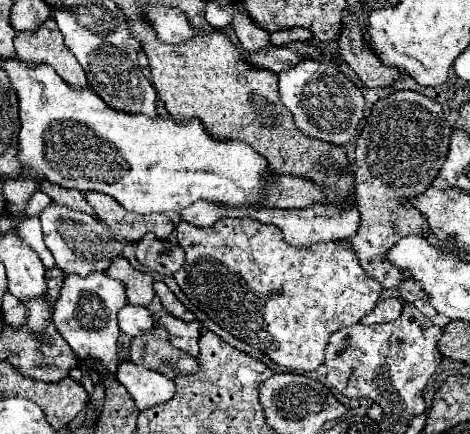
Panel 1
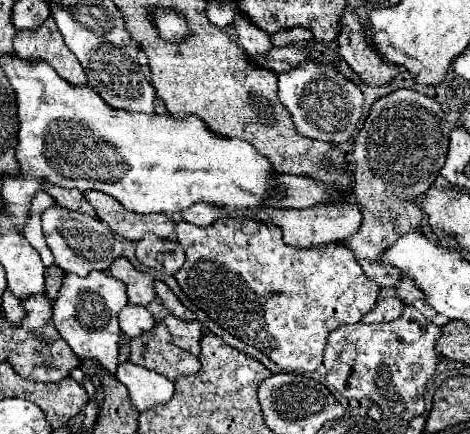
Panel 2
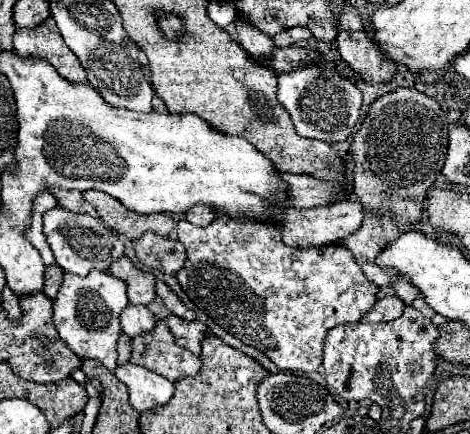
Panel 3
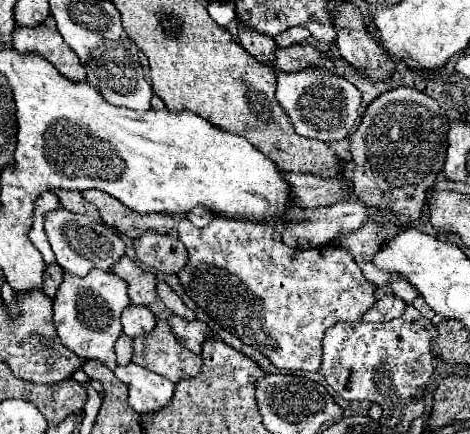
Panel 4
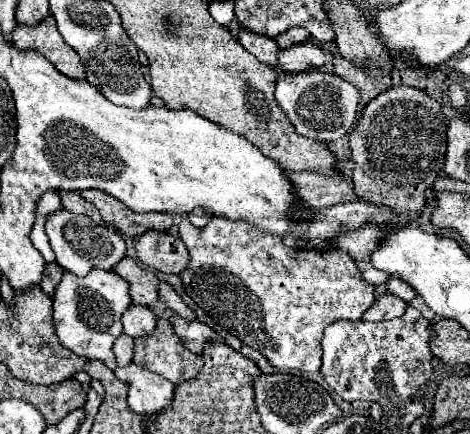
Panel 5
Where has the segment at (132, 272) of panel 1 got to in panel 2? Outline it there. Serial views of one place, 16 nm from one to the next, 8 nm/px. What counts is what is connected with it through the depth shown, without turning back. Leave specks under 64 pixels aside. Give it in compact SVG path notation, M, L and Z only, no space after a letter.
M126 256L114 260L114 264L108 268L108 274L126 284L130 304L148 306L156 298L154 276L150 272L142 272L142 270L134 268Z

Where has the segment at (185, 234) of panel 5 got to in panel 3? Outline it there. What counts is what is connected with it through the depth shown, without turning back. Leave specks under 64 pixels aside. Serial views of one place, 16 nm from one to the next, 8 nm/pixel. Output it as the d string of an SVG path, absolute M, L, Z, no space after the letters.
M216 218L206 228L180 220L176 230L178 240L188 252L188 262L176 274L180 286L184 286L184 292L216 324L240 338L244 344L266 354L280 370L316 372L322 364L322 342L326 330L342 322L362 320L362 316L376 302L378 286L364 278L350 250L342 246L326 244L310 250L290 248L282 242L276 228L266 228L260 222L236 218Z

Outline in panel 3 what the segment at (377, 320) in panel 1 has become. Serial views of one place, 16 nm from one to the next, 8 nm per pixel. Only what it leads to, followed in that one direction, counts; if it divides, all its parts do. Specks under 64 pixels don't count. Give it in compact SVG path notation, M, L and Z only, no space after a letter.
M384 296L380 298L370 312L364 314L364 322L388 322L388 320L394 320L398 316L402 316L406 304L396 298L396 296Z

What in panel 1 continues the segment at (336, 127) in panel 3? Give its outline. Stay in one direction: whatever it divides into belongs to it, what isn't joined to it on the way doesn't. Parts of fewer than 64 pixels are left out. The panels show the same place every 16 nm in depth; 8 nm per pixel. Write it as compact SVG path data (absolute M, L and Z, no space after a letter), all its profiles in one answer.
M306 58L298 66L280 72L278 74L278 86L280 86L280 100L292 112L294 122L302 134L324 140L324 142L332 142L332 144L346 144L358 136L360 122L364 120L364 114L362 114L364 96L362 96L362 90L338 68L338 64L334 60Z

